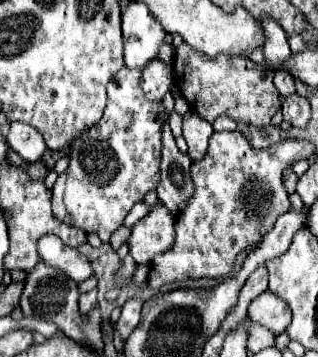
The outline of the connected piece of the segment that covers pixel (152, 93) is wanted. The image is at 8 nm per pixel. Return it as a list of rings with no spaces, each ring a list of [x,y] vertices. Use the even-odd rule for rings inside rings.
[[[154,58],[154,62],[150,62],[146,70],[142,70],[142,88],[148,100],[162,100],[170,84],[172,84],[172,72],[168,64],[164,64],[162,60]]]

